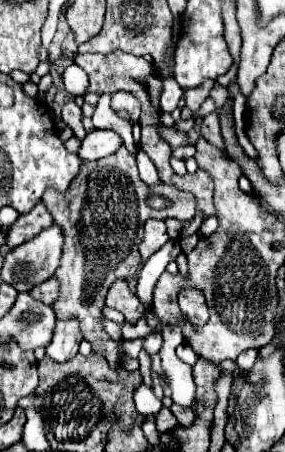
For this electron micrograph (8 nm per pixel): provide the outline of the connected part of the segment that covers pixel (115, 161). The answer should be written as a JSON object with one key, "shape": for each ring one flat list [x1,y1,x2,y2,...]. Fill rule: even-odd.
{"shape":[[121,147,119,153,99,159,99,161,83,161,81,163,81,171,79,175,71,181,69,189,65,193,55,193,55,191,47,191,43,195,43,203,47,205,47,211,53,215,53,221,57,225,61,225,63,235,65,235,65,249,63,249,63,257,61,257,61,265,55,271,55,277,59,279,59,289,61,295,55,301,53,309,57,319,77,319,79,321,79,329,85,341,91,343,93,353,99,353,107,359,107,363,115,369,121,367,121,341,111,341,111,337,103,331,99,319,101,319,101,307,105,305,105,295,107,289,111,287,113,281,123,279,123,277,133,277,141,265,141,257,139,257,139,249,137,245,141,243,143,237,143,225,147,219,151,217,175,217,175,219,191,219,195,215,195,197,191,193,183,193,171,185,157,185,157,187,147,187,137,173,137,163,135,157],[151,195,161,195,165,199,169,199,169,207,165,209,153,209,147,205,147,199]]}

